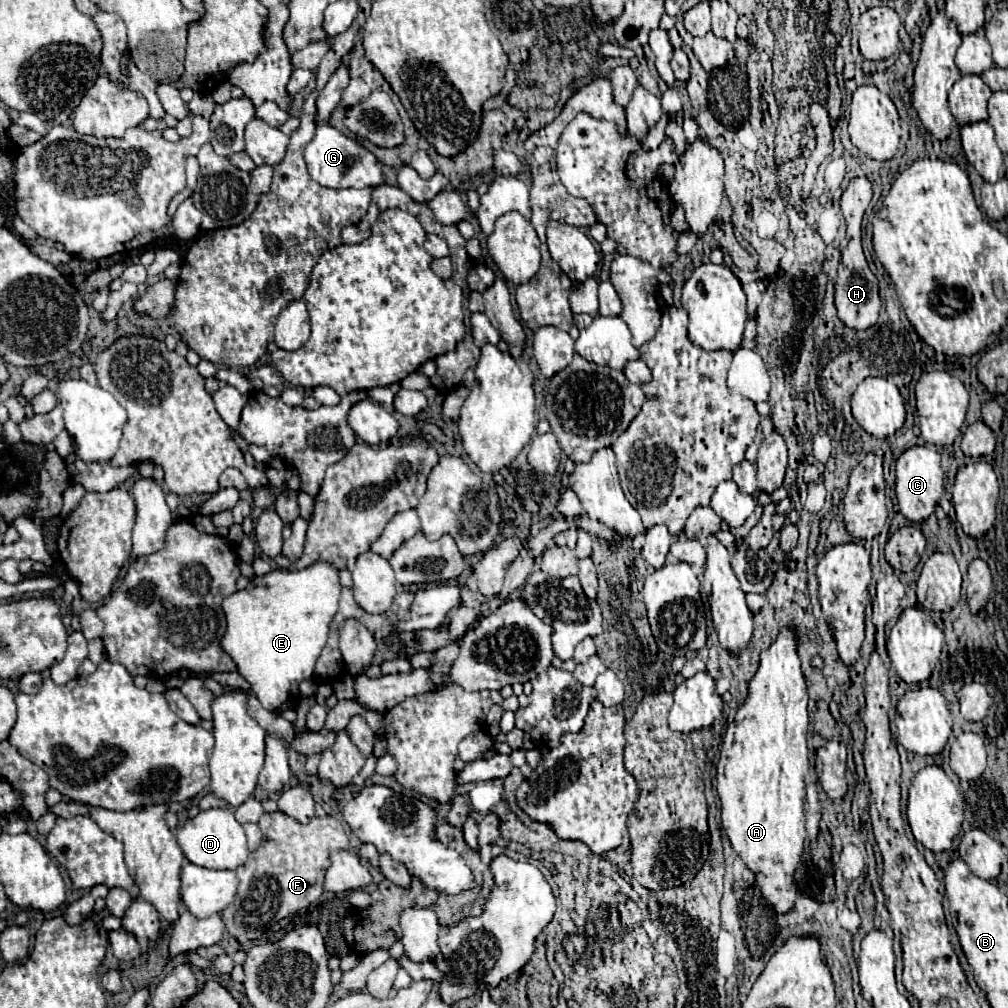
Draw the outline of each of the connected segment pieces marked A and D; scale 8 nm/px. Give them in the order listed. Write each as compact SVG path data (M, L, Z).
M794 627L782 629L768 649L760 653L760 667L748 685L748 697L740 705L734 721L728 725L716 775L716 789L720 797L720 817L722 827L732 843L732 849L742 857L742 861L756 873L756 885L760 887L764 899L776 909L776 913L786 913L792 909L798 889L794 885L794 869L802 857L802 845L806 837L804 829L804 775L810 769L808 761L808 683L800 667L800 637Z
M208 809L200 811L194 819L188 819L184 825L178 827L178 845L184 857L200 867L206 869L236 869L246 863L248 859L248 845L242 825L234 819L232 811L226 809Z

